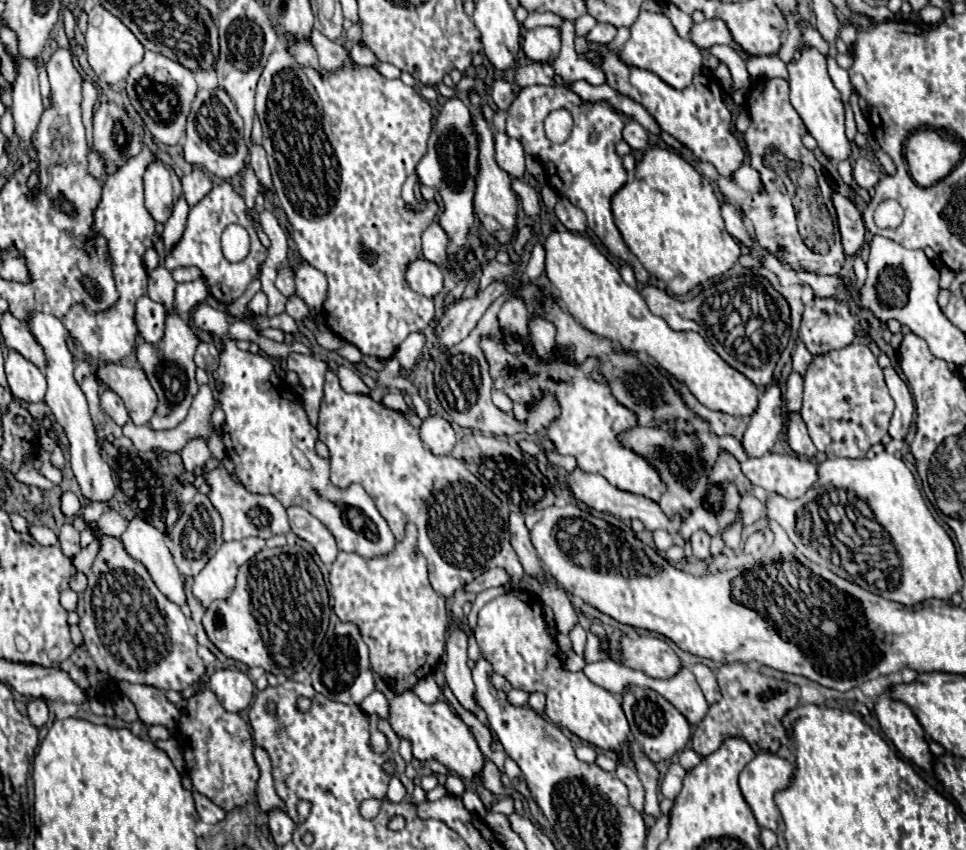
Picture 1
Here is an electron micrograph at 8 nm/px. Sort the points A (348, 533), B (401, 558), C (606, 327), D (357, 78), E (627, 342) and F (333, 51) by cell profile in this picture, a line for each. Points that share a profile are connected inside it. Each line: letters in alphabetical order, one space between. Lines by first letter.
A
B
C E
D
F

